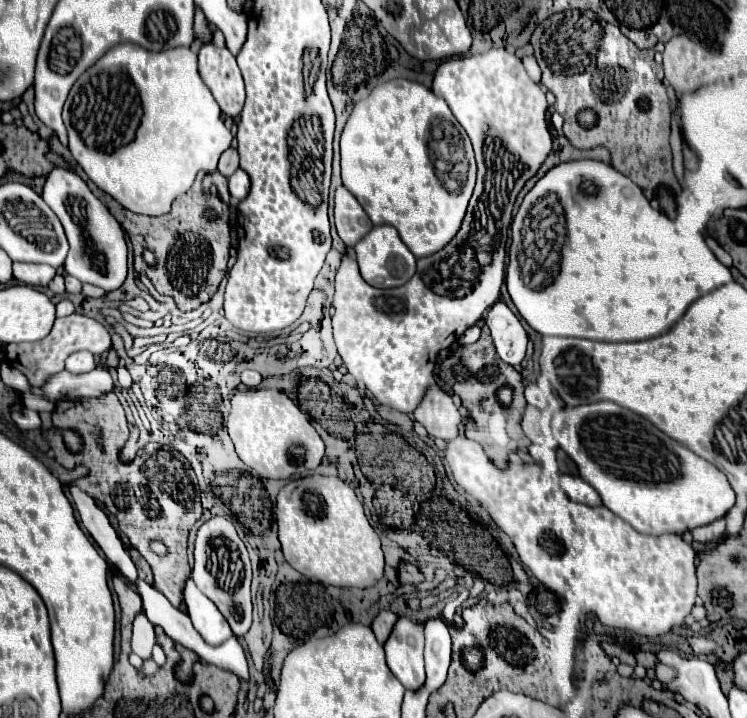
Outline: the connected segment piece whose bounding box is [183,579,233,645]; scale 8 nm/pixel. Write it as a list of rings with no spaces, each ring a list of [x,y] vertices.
[[[187,579],[183,595],[185,595],[187,613],[195,629],[209,645],[221,645],[233,635],[229,623],[221,617],[221,611],[217,611],[217,607],[197,589],[197,585],[191,579]]]

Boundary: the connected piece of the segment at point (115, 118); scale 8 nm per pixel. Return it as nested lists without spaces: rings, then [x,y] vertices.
[[[119,43],[115,47],[111,47],[93,67],[89,67],[73,85],[65,107],[63,107],[63,121],[65,127],[69,131],[69,151],[75,157],[75,161],[81,165],[81,169],[87,173],[87,177],[105,193],[109,193],[115,201],[119,201],[125,209],[133,211],[133,213],[141,213],[141,215],[165,215],[171,209],[171,203],[175,197],[179,197],[181,193],[187,193],[187,189],[193,185],[195,177],[199,171],[215,171],[217,169],[217,161],[219,155],[231,145],[231,131],[223,125],[221,121],[221,111],[219,105],[215,103],[211,91],[203,85],[199,73],[197,73],[197,55],[189,49],[189,47],[175,47],[175,49],[167,49],[167,51],[147,51],[135,43]]]

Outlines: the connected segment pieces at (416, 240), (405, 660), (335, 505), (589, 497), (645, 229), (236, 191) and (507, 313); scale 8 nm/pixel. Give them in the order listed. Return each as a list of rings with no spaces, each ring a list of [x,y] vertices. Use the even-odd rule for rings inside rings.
[[[399,77],[375,87],[367,99],[359,101],[341,135],[343,185],[355,195],[355,199],[361,203],[361,207],[365,209],[373,225],[395,227],[399,231],[401,241],[409,247],[409,251],[417,259],[437,253],[457,235],[457,229],[461,229],[461,221],[465,217],[467,203],[475,187],[477,167],[469,165],[471,161],[469,153],[473,157],[473,147],[463,127],[453,123],[455,117],[441,97],[437,97],[431,89],[427,89],[421,83]]]
[[[399,615],[389,641],[385,643],[387,665],[405,689],[419,689],[425,683],[423,625]]]
[[[309,475],[287,483],[277,495],[277,525],[287,563],[307,579],[335,587],[373,587],[379,579],[383,579],[385,559],[381,539],[367,521],[353,487],[339,477]],[[305,491],[319,495],[323,501],[321,517],[305,513]]]
[[[561,475],[561,489],[567,493],[567,497],[571,501],[577,501],[583,505],[593,505],[593,507],[603,505],[599,493],[587,481],[583,481],[579,475]]]
[[[595,159],[567,161],[567,163],[559,163],[559,165],[551,167],[533,185],[533,189],[523,197],[521,207],[513,217],[510,231],[513,239],[511,239],[511,247],[508,248],[507,291],[511,295],[517,311],[521,313],[521,317],[529,323],[531,329],[535,329],[541,335],[583,337],[583,339],[593,339],[593,341],[641,341],[641,339],[651,339],[651,337],[667,333],[683,317],[683,313],[687,311],[687,307],[695,299],[699,299],[701,295],[705,295],[705,293],[717,289],[719,285],[725,285],[725,283],[731,281],[731,271],[713,255],[713,251],[707,247],[707,243],[701,235],[693,235],[691,239],[681,239],[675,221],[671,221],[665,213],[653,209],[651,203],[645,199],[639,185],[635,185],[631,179],[627,179],[615,167],[611,167],[603,161],[595,161]]]
[[[237,169],[231,177],[229,177],[229,193],[235,201],[243,201],[249,195],[251,189],[251,179],[243,169]]]
[[[497,301],[487,311],[485,323],[491,329],[499,357],[509,365],[519,367],[527,351],[527,333],[517,315],[505,305],[505,301]]]

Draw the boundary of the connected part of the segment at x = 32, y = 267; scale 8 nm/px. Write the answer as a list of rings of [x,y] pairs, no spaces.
[[[13,263],[13,275],[17,281],[33,287],[45,287],[53,277],[55,269],[49,265],[35,265],[35,263]]]

